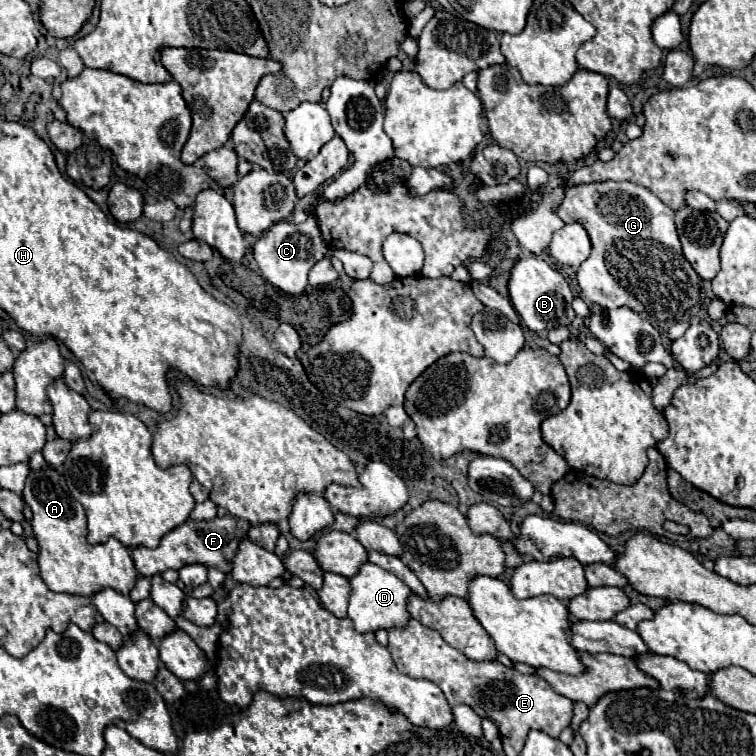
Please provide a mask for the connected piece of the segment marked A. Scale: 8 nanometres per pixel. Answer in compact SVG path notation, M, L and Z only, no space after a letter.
M50 465L40 471L30 469L24 491L24 503L32 509L32 531L38 541L40 577L56 593L92 595L104 587L112 587L122 595L134 587L138 573L128 547L110 537L106 543L90 545L86 541L86 513L84 507L70 495L66 479Z

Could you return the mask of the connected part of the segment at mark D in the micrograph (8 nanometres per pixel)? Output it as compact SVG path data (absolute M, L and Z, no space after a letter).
M364 563L360 565L358 573L350 577L350 605L348 605L348 617L352 619L354 627L360 633L366 631L376 631L376 629L390 629L390 627L404 627L406 621L410 619L406 611L406 599L410 595L408 585L400 581L396 575L380 569L374 563Z

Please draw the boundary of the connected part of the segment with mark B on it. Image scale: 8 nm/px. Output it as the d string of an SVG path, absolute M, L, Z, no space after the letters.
M524 257L512 267L508 291L512 307L530 331L544 331L560 325L568 327L576 319L576 313L572 309L572 291L566 279L540 257Z

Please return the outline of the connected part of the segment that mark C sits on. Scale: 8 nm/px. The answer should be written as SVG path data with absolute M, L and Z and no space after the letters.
M308 217L304 223L288 223L278 221L272 225L256 243L254 243L254 259L260 267L262 277L274 287L282 289L288 295L302 295L308 285L308 271L314 263L318 263L328 253L328 247L320 235L316 217Z

